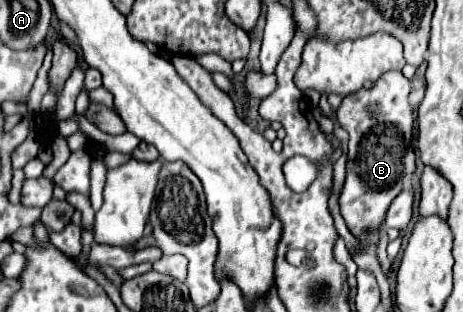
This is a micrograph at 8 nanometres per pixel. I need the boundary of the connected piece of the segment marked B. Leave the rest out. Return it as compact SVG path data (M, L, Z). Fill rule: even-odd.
M386 72L372 90L358 90L352 96L346 96L336 112L340 126L350 134L348 140L348 164L346 164L346 182L344 190L340 194L340 212L348 224L348 228L362 240L364 248L368 250L370 246L366 244L366 228L372 228L374 232L382 224L386 210L390 202L402 192L404 188L404 176L412 176L410 170L414 170L414 144L412 144L412 132L414 132L414 110L408 104L408 94L410 94L410 80L404 78L402 72Z

